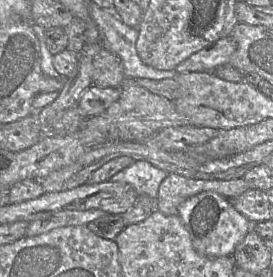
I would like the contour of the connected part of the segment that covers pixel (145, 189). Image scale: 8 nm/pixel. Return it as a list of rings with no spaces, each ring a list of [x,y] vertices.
[[[137,160],[132,165],[119,171],[110,180],[129,184],[134,187],[137,194],[147,195],[153,199],[158,198],[160,184],[168,173],[150,162]]]

